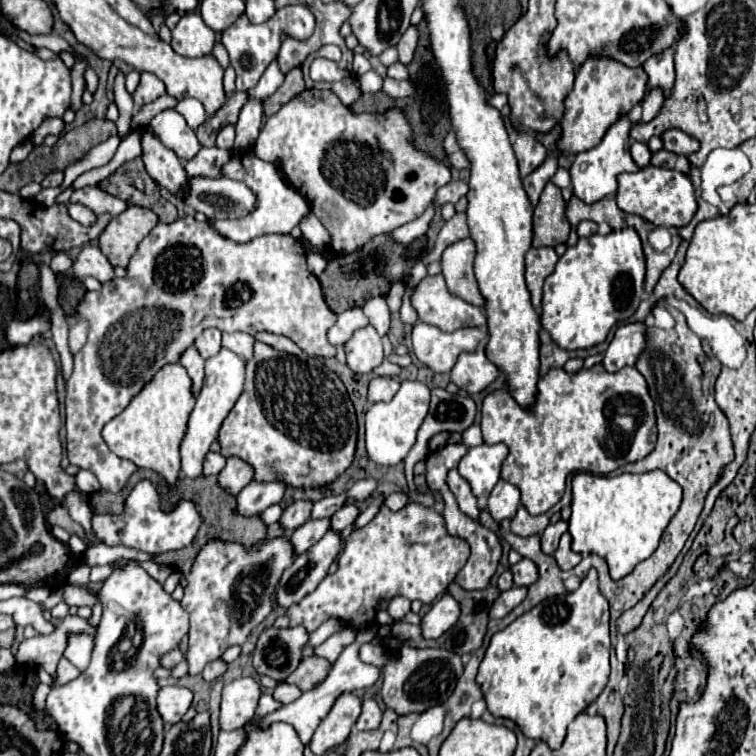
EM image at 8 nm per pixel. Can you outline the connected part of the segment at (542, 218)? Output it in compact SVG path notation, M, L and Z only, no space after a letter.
M548 183L540 195L540 203L534 209L532 247L556 247L558 243L568 241L570 225L566 225L564 209L566 203L560 189L554 183Z

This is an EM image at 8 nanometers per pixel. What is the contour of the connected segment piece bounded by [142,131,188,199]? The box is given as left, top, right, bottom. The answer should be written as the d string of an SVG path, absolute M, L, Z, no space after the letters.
M150 131L142 135L142 159L146 163L148 175L160 187L170 191L170 195L180 199L180 189L184 189L184 181L188 181L184 165L176 157L176 153L164 147Z

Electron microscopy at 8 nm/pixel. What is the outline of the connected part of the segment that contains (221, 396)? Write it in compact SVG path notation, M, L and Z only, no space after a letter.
M222 349L218 355L210 357L206 361L206 377L202 391L196 399L196 405L190 413L188 427L184 433L184 439L180 443L180 455L182 455L182 473L190 479L202 475L202 463L206 453L210 451L210 445L218 439L218 431L230 409L234 407L236 399L240 397L244 387L244 361L232 353L230 349Z

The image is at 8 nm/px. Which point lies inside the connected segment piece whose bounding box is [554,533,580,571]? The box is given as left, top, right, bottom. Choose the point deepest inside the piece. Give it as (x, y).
(566, 558)

